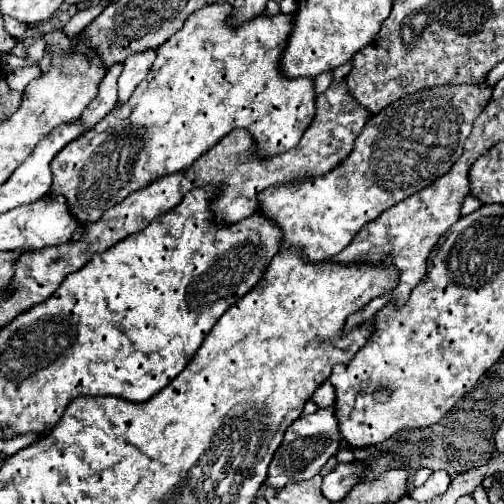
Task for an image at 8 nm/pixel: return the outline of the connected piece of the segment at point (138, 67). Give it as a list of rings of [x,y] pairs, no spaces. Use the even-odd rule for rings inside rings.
[[[148,49],[144,53],[130,55],[124,61],[124,71],[118,77],[118,101],[116,101],[116,107],[120,107],[120,103],[126,103],[130,99],[132,91],[136,89],[136,85],[150,73],[154,57],[156,57],[156,51]]]

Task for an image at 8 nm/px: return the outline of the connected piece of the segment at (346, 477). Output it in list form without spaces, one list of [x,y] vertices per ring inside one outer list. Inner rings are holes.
[[[356,461],[338,463],[336,469],[324,477],[324,483],[322,483],[324,497],[330,501],[344,499],[344,495],[348,493],[348,487],[356,483],[356,471],[360,471],[360,467],[356,467]]]

